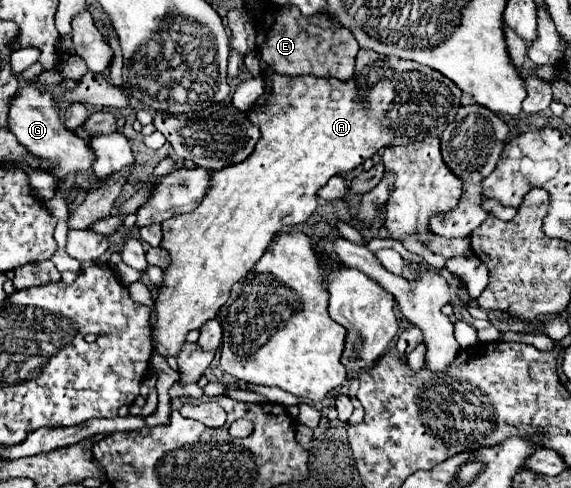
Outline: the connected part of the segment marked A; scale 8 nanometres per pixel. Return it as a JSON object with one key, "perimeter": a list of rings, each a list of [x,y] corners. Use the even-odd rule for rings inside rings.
{"perimeter":[[[359,50],[355,76],[345,82],[315,76],[281,76],[267,66],[263,66],[261,78],[265,80],[265,92],[247,114],[251,124],[261,130],[261,138],[251,156],[239,164],[211,172],[209,190],[199,208],[189,214],[177,214],[161,224],[161,246],[169,250],[171,266],[165,270],[165,280],[159,286],[159,298],[155,302],[157,324],[153,328],[153,348],[163,356],[177,356],[187,332],[199,330],[207,320],[217,316],[229,298],[231,286],[255,266],[275,234],[285,226],[305,222],[313,214],[317,208],[317,192],[331,176],[357,168],[391,144],[413,144],[427,136],[439,138],[443,128],[455,118],[461,100],[461,90],[441,72],[371,50]]]}

